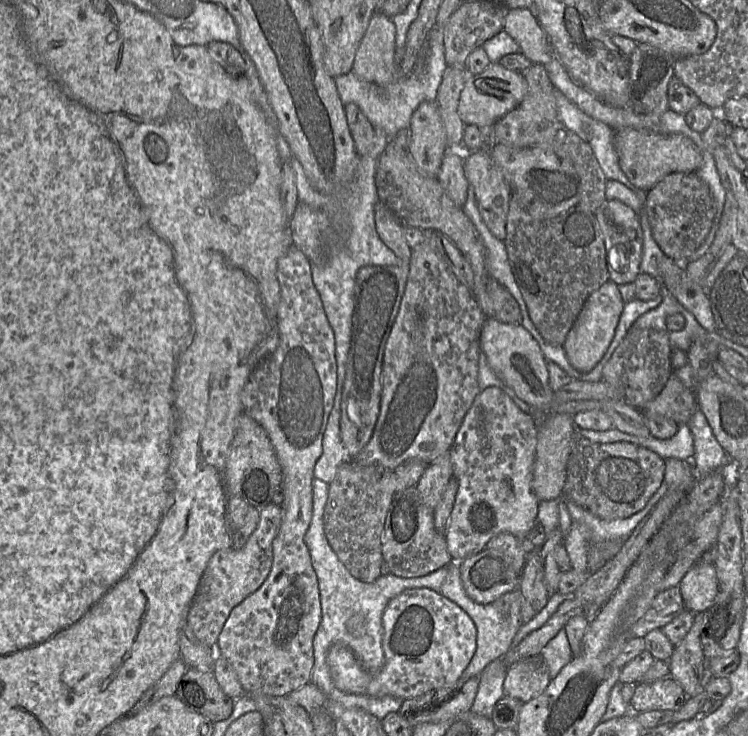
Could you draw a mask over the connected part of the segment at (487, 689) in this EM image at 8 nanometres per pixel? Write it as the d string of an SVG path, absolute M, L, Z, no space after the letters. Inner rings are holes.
M499 658L491 662L479 675L479 688L471 706L476 714L490 717L496 703L504 697L504 681L508 671L508 661Z

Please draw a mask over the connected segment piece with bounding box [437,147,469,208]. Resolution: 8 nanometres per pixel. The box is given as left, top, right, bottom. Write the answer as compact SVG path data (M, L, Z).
M447 148L442 159L438 179L447 195L459 206L464 206L467 199L468 181L463 170L463 159Z

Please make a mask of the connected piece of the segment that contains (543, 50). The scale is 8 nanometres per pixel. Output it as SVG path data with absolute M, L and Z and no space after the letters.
M528 8L508 10L503 31L519 45L520 53L532 63L546 64L553 55L546 33Z

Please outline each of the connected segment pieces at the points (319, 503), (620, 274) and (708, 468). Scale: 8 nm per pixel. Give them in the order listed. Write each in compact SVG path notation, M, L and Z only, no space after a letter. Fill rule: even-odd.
M320 479L313 480L313 509L308 530L304 536L309 550L311 564L317 575L320 601L321 622L313 639L314 666L310 683L328 699L346 708L356 708L367 711L380 720L391 712L398 712L402 700L393 696L372 697L362 694L351 694L339 690L331 677L327 662L329 648L336 643L347 645L359 662L369 672L378 672L385 664L382 648L382 615L391 599L402 591L410 588L425 587L440 593L441 586L447 575L447 567L440 568L425 576L400 577L390 573L383 573L375 581L366 583L358 580L346 569L331 548L324 532L324 510L328 499L329 485ZM355 613L365 618L365 631L362 635L350 634L345 626L347 619Z
M606 200L595 212L606 248L609 279L615 284L634 283L640 273L643 234L637 214L618 200Z
M698 408L687 422L693 435L694 457L692 465L697 477L705 476L731 464L701 410Z

